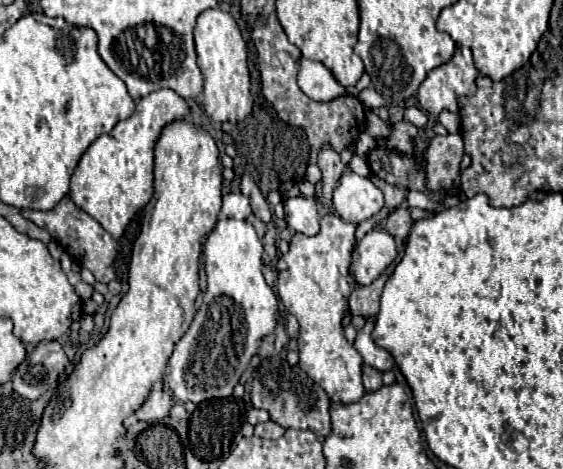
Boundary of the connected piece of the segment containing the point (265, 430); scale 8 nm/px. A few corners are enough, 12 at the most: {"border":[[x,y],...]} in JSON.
{"border":[[274,421],[258,423],[254,435],[262,439],[278,439],[284,429]]}

